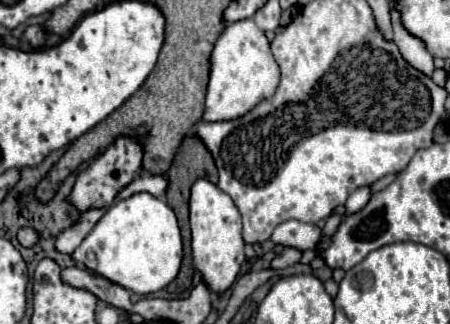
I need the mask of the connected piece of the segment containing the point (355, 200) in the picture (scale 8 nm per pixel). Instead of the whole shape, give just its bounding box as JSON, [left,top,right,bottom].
[345,187,371,213]

